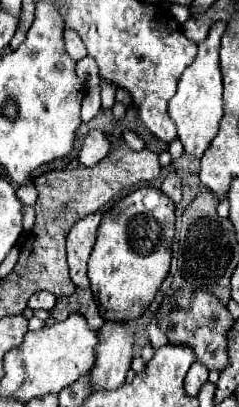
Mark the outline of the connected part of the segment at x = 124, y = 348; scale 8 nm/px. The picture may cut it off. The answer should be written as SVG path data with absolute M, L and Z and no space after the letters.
M107 321L101 327L99 333L99 345L97 345L97 361L91 369L91 389L101 391L101 389L117 389L125 383L125 375L131 367L133 359L133 335L117 321Z

